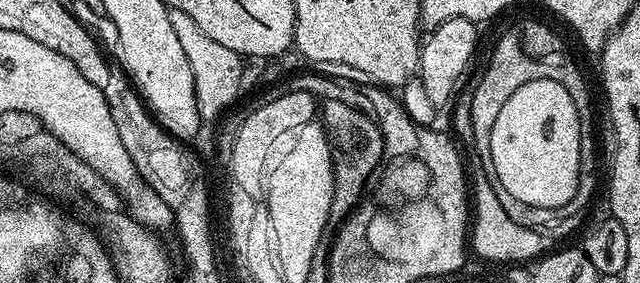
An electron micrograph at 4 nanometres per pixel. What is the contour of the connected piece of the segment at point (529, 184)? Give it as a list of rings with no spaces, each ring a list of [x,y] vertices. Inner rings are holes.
[[[526,79],[499,109],[487,154],[503,189],[520,201],[543,207],[567,204],[575,197],[581,160],[581,126],[571,93],[554,79]]]

